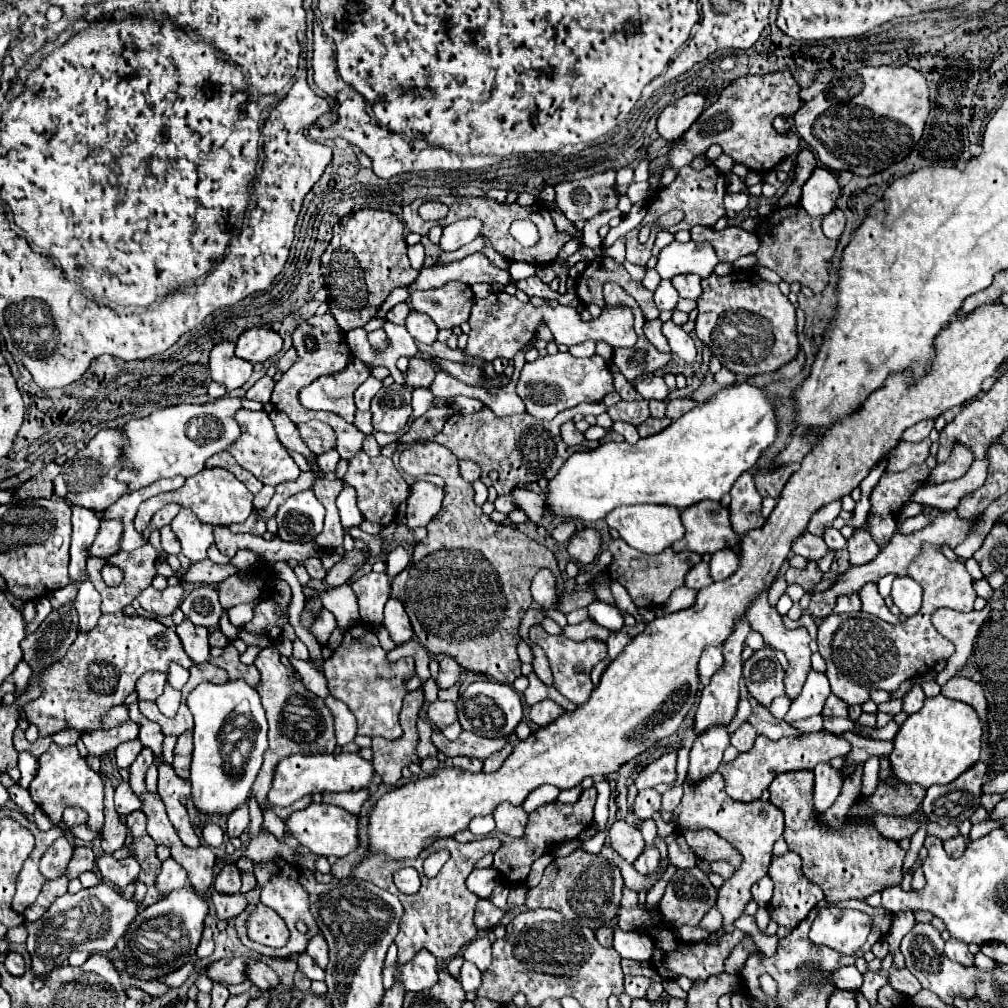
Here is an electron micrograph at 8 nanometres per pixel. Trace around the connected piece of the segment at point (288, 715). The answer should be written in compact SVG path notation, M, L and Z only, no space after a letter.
M269 647L263 649L259 653L259 657L255 659L255 667L261 673L261 683L259 683L257 691L263 699L263 707L265 707L267 721L269 721L269 749L265 751L263 767L251 787L259 805L263 805L267 799L267 793L271 787L271 775L273 775L279 759L289 757L293 753L309 753L309 755L331 753L337 745L331 711L327 709L325 701L321 697L317 697L315 693L311 693L309 689L305 689L301 675L295 669L283 665L280 656L276 647Z

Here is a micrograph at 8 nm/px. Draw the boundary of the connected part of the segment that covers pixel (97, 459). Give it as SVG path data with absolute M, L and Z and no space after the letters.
M115 429L99 431L85 449L77 451L73 459L67 459L61 465L61 473L55 477L55 495L67 501L69 505L85 507L91 511L103 511L111 507L127 489L125 483L119 483L115 475L121 471L121 451L125 445L125 437Z

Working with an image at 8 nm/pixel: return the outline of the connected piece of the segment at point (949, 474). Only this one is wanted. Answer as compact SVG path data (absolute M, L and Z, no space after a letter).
M959 445L959 447L955 447L955 451L951 453L951 457L949 457L945 463L937 465L937 467L931 471L931 479L933 479L935 483L959 479L959 477L963 477L963 475L969 471L971 463L973 463L973 453L971 453L967 447Z

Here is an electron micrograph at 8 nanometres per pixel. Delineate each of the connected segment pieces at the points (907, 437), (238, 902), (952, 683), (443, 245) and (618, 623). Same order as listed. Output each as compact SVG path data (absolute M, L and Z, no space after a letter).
M925 419L925 421L919 421L917 425L909 427L903 435L901 435L901 441L911 441L911 443L917 443L921 439L925 439L929 435L929 431L933 429L933 419Z
M255 887L246 894L237 893L237 895L223 895L213 891L211 901L215 905L215 915L221 921L229 921L233 917L237 917L249 903L259 903L259 893L261 889Z
M953 677L941 687L941 693L945 697L959 699L959 701L975 707L975 711L981 715L983 723L987 723L987 707L989 705L987 705L987 699L985 699L981 683L975 683L975 681L967 679L967 677Z
M473 217L451 223L451 225L443 227L443 235L441 235L441 241L437 243L437 247L441 251L455 251L455 249L471 243L479 235L481 227L483 227L483 223Z
M595 599L595 603L591 603L591 607L587 607L587 609L589 609L589 617L595 623L607 627L609 631L619 631L623 627L623 613L615 605Z

